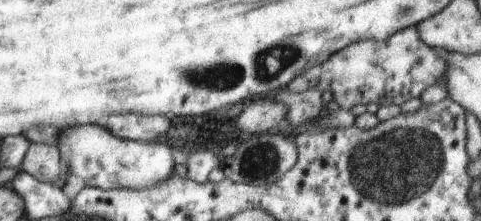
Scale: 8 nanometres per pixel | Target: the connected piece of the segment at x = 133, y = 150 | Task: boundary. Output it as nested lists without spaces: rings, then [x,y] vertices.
[[[75,125],[59,130],[57,149],[61,163],[68,175],[81,177],[87,186],[104,190],[133,188],[149,189],[151,185],[163,183],[175,172],[173,153],[161,143],[139,142],[115,137],[101,125]]]

